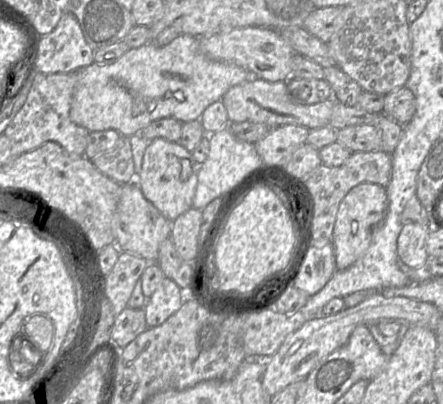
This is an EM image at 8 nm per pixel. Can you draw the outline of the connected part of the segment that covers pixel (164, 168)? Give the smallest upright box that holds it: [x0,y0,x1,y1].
[136,138,201,221]

